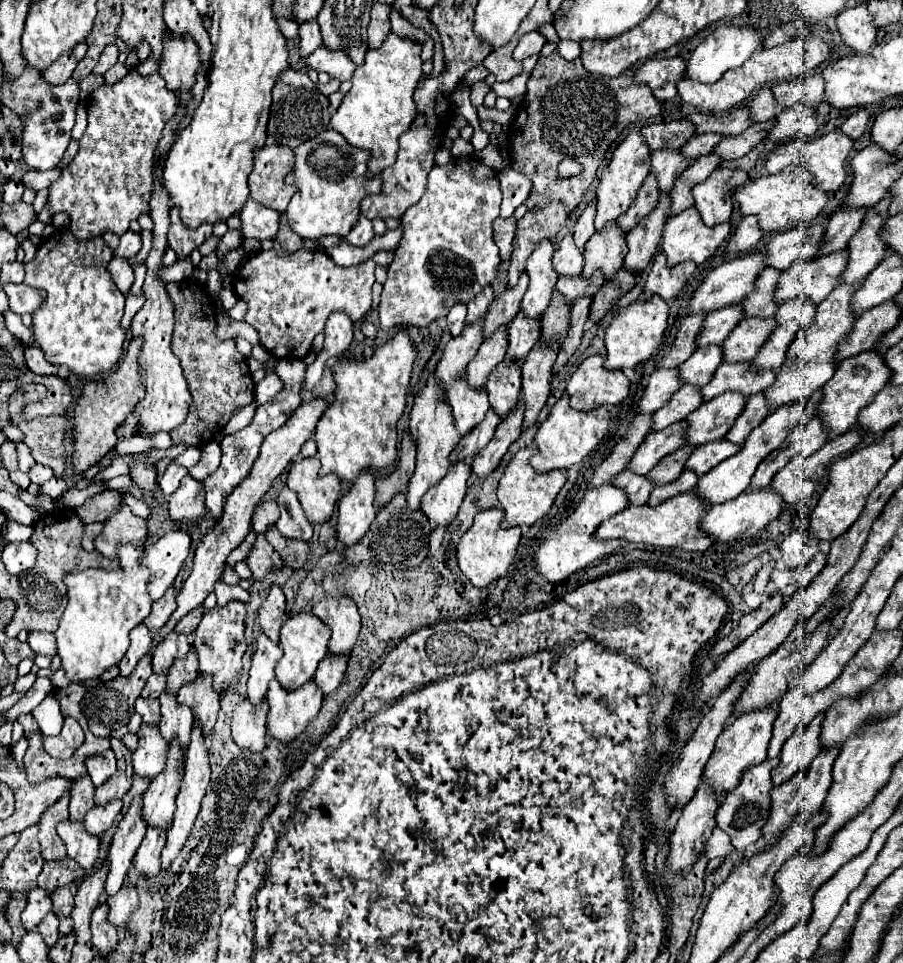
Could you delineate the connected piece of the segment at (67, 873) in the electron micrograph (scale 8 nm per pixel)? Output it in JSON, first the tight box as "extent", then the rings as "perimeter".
{"extent":[38,858,84,892],"perimeter":[[[62,858],[62,862],[44,862],[44,868],[38,876],[38,886],[54,892],[58,886],[78,882],[84,876],[84,870],[72,858]]]}

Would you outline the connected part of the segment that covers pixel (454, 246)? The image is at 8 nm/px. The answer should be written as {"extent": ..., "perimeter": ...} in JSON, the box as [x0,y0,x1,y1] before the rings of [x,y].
{"extent":[378,156,502,332],"perimeter":[[[474,156],[452,158],[448,164],[432,168],[424,196],[400,218],[402,238],[394,250],[394,260],[388,266],[388,278],[378,306],[382,330],[390,332],[398,326],[428,326],[438,316],[446,316],[454,304],[466,304],[496,278],[500,256],[498,246],[492,240],[492,222],[500,214],[500,200],[502,192],[496,170]]]}

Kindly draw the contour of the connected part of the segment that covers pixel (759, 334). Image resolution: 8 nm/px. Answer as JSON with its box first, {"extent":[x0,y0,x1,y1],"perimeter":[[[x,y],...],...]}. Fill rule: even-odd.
{"extent":[720,318,774,362],"perimeter":[[[774,318],[742,320],[720,346],[724,362],[750,362],[774,330],[774,324]]]}

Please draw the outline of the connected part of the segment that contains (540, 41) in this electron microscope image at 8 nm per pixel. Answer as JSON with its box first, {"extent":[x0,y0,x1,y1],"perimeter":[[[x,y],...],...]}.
{"extent":[512,30,546,60],"perimeter":[[[534,30],[534,32],[528,32],[528,34],[524,34],[524,36],[520,38],[518,46],[514,48],[512,58],[514,58],[514,60],[524,60],[524,58],[528,58],[528,56],[532,56],[532,54],[538,54],[544,44],[546,44],[546,40],[540,36],[540,32],[536,32],[536,30]]]}

